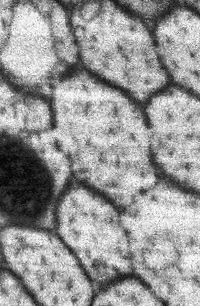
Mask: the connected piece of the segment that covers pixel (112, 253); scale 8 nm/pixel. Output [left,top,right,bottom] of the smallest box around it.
[56,182,132,286]

